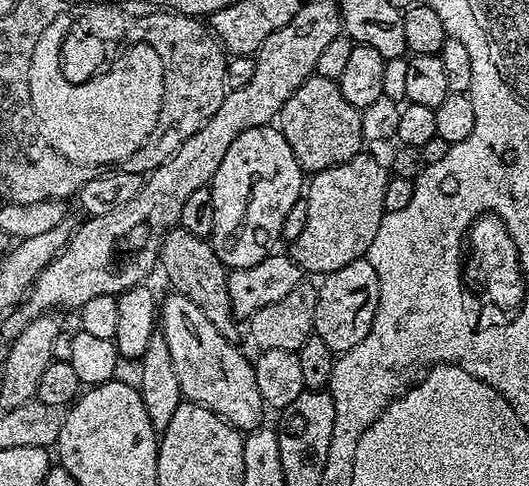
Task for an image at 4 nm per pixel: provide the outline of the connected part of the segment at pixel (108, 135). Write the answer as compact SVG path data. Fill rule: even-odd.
M70 16L58 18L58 22L52 24L52 30L46 30L46 36L40 36L32 51L28 94L38 134L58 155L64 156L69 165L119 165L150 138L158 122L162 85L160 59L148 44L137 43L128 56L116 64L116 72L112 72L108 80L96 80L96 84L84 84L84 88L68 88L68 84L53 78L52 66L58 42L62 42L69 27Z

